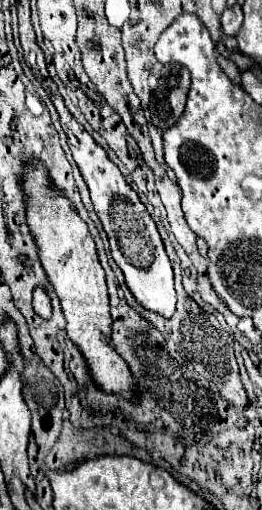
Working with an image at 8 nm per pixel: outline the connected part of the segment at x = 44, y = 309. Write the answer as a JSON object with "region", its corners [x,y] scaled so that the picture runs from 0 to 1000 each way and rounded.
{"region":[[[156,563],[126,571],[126,606],[156,625],[187,625],[195,622],[195,590],[187,590],[179,575]]]}

